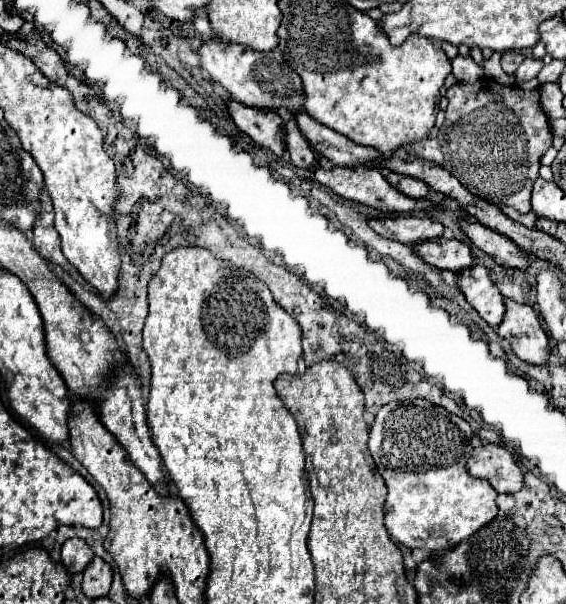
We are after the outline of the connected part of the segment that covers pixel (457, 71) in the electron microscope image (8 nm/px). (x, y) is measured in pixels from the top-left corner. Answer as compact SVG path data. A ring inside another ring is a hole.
M457 55L451 63L453 63L453 75L459 83L475 83L485 75L483 69L471 57Z

